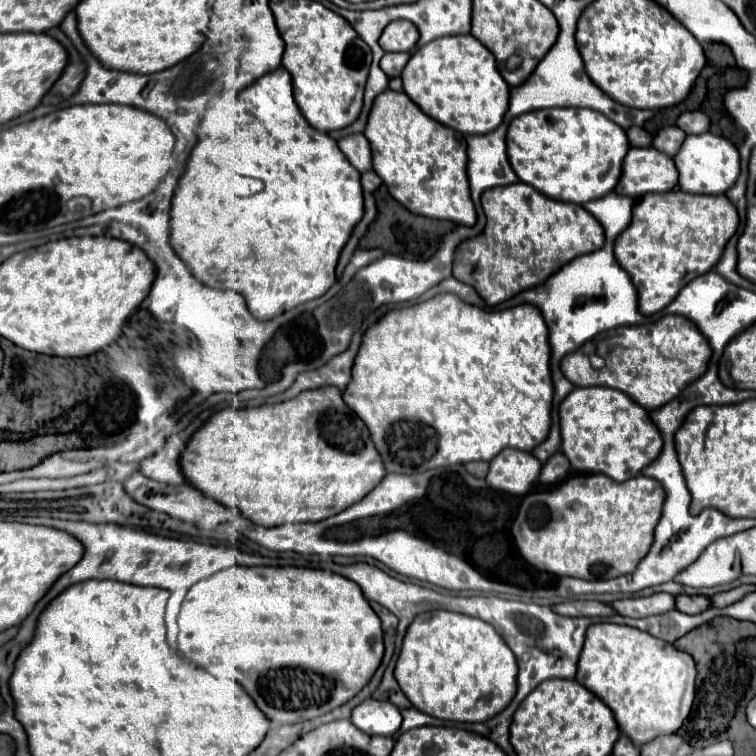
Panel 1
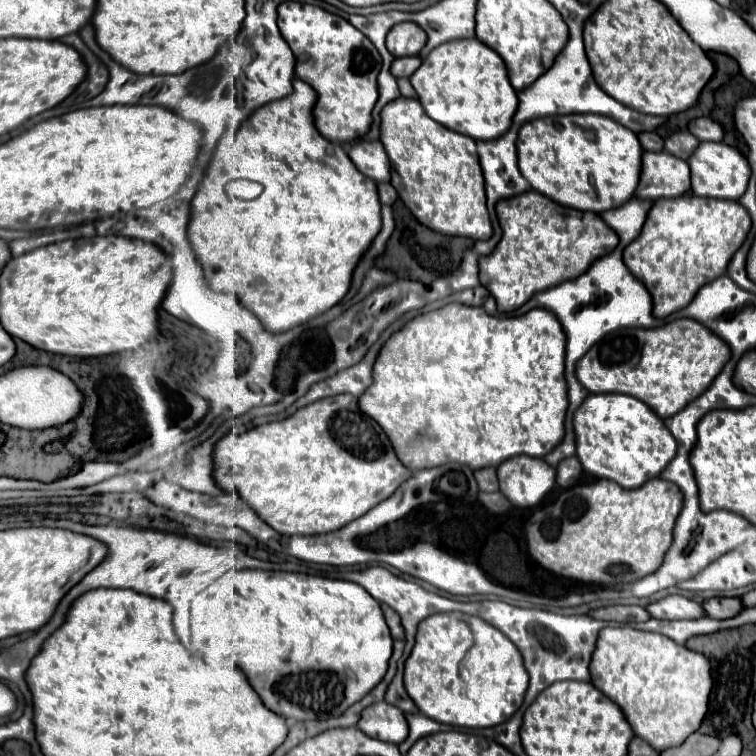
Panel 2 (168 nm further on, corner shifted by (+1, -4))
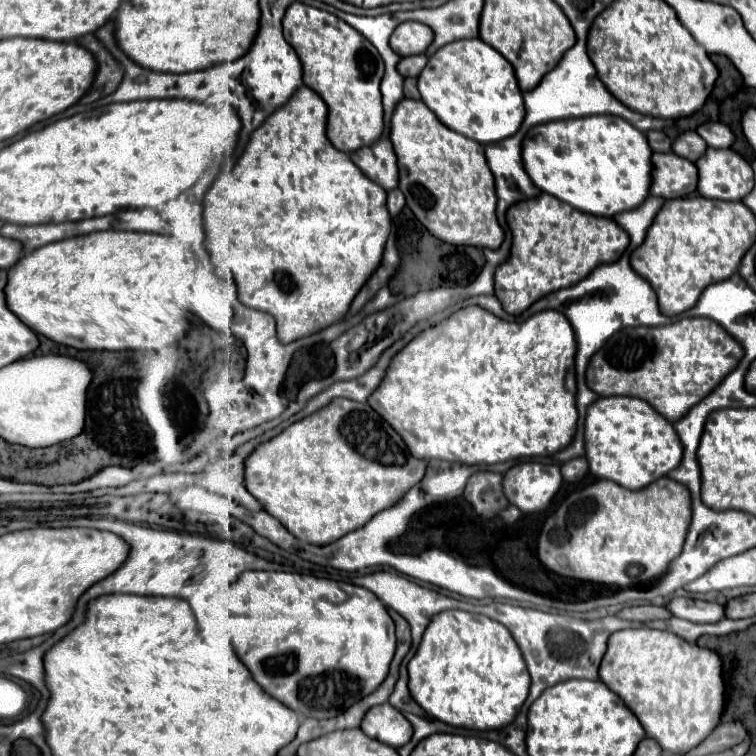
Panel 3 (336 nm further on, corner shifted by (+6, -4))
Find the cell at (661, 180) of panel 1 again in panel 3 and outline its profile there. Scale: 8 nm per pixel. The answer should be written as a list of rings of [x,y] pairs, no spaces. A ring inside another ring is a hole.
[[[652,153],[650,195],[676,199],[696,191],[698,169],[692,161],[674,153]]]

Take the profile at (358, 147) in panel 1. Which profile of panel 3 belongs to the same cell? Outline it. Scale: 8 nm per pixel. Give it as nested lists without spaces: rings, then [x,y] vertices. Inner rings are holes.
[[[378,139],[370,147],[362,147],[350,153],[350,159],[382,189],[390,191],[398,185],[396,155],[388,139]]]

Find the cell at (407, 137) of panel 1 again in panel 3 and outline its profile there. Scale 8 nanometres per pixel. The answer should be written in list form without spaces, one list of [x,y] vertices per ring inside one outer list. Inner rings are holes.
[[[402,99],[390,119],[390,141],[394,145],[394,153],[398,157],[398,189],[406,197],[406,205],[412,209],[416,219],[440,241],[450,245],[474,245],[474,247],[500,247],[504,239],[504,231],[496,219],[496,193],[494,193],[494,177],[488,169],[484,147],[474,139],[468,139],[446,125],[442,125],[436,115],[416,99]]]

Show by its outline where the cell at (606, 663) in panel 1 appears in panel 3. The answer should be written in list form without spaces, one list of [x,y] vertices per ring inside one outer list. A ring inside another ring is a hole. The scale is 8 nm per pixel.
[[[624,629],[616,631],[608,639],[608,649],[600,663],[600,681],[612,689],[626,707],[638,717],[646,735],[654,739],[666,755],[682,755],[696,747],[720,721],[720,709],[724,707],[724,681],[720,657],[698,645],[686,643],[668,631],[656,629]]]

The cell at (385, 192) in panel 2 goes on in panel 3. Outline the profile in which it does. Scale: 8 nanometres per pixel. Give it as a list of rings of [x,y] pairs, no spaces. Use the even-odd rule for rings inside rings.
[[[400,189],[388,191],[388,211],[390,211],[390,215],[392,217],[398,215],[402,211],[402,207],[404,207],[404,195],[400,193]]]

